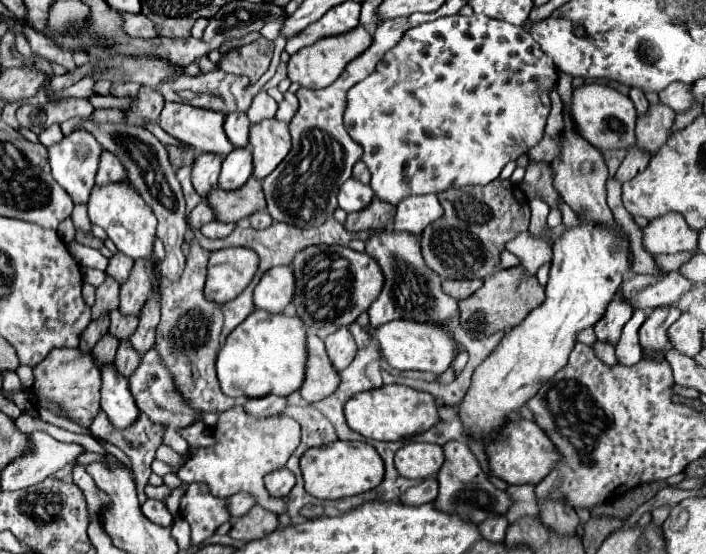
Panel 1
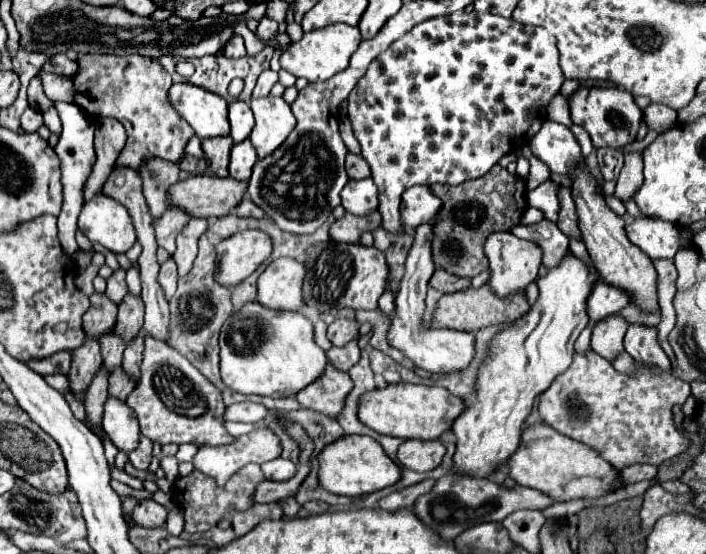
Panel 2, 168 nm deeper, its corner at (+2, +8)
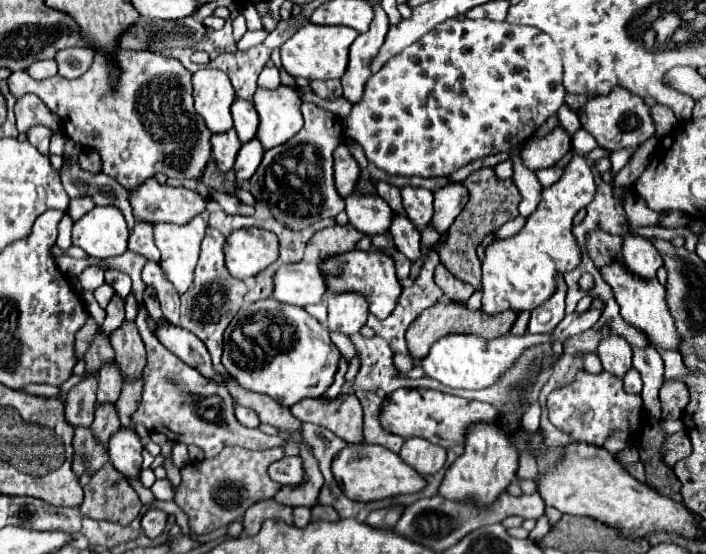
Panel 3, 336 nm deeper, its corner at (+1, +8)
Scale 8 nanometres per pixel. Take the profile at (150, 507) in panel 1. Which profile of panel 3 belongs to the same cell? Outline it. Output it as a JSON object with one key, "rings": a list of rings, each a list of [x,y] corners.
{"rings":[[[151,508],[141,518],[141,528],[149,538],[157,538],[165,530],[165,524],[167,524],[167,514],[163,510]]]}

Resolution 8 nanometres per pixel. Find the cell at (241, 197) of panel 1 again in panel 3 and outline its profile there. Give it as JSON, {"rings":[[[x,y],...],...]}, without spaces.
{"rings":[[[149,178],[137,190],[131,190],[129,200],[135,220],[147,220],[153,224],[185,224],[197,214],[203,214],[211,198],[185,186],[159,184],[155,178]]]}

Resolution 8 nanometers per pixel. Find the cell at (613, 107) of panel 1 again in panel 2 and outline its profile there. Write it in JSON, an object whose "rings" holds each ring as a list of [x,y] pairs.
{"rings":[[[580,86],[574,96],[570,96],[572,122],[584,126],[592,138],[594,148],[624,148],[636,140],[642,110],[636,106],[634,96],[620,88],[584,88]]]}

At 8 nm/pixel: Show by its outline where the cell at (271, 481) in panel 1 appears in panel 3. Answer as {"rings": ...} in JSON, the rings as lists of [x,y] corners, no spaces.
{"rings":[[[285,456],[269,466],[269,476],[283,486],[299,484],[303,480],[303,462],[299,456],[293,456],[293,458]]]}

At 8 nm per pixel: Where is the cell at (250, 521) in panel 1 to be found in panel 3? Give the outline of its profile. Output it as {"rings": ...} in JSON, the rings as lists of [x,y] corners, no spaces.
{"rings":[[[261,500],[253,506],[249,506],[249,510],[245,512],[245,518],[243,518],[243,534],[245,536],[255,536],[261,528],[261,524],[269,518],[275,518],[275,520],[283,520],[287,524],[293,522],[293,514],[291,514],[291,508],[289,506],[281,506],[279,502],[275,500]]]}

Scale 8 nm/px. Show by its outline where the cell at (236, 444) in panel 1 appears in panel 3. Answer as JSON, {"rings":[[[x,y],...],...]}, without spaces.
{"rings":[[[295,506],[295,508],[293,508],[293,524],[295,524],[297,528],[307,526],[309,520],[311,520],[311,510],[309,510],[307,506]]]}

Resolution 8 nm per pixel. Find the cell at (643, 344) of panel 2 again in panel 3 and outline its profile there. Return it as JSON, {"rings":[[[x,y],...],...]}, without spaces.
{"rings":[[[633,348],[633,368],[639,370],[643,378],[643,402],[649,418],[661,418],[661,404],[659,404],[659,388],[663,384],[663,360],[655,348]]]}

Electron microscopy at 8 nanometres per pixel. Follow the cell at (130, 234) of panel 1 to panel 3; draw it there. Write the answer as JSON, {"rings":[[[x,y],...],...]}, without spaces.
{"rings":[[[95,206],[73,226],[73,244],[95,258],[123,254],[127,240],[129,230],[125,218],[115,206]]]}

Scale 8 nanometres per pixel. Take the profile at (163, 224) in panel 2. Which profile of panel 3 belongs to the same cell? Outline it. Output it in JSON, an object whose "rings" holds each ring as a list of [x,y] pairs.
{"rings":[[[137,222],[131,236],[129,236],[129,250],[143,254],[147,260],[159,262],[159,250],[153,242],[153,224],[151,222]]]}

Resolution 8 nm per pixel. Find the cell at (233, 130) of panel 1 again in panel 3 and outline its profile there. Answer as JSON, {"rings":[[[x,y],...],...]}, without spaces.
{"rings":[[[235,100],[231,106],[231,114],[233,114],[233,122],[235,122],[235,130],[239,134],[241,142],[249,142],[255,132],[257,132],[257,112],[253,108],[253,102],[249,100]]]}

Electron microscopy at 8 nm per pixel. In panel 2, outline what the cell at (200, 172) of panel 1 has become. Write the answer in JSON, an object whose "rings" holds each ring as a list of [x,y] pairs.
{"rings":[[[216,136],[202,140],[202,148],[210,160],[210,166],[216,176],[226,178],[228,176],[228,162],[230,162],[230,148],[232,148],[230,136]]]}

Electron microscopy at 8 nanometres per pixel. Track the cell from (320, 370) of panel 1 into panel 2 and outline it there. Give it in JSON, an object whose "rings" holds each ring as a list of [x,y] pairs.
{"rings":[[[328,364],[326,374],[320,376],[312,386],[306,386],[296,394],[296,400],[300,402],[300,408],[320,412],[328,418],[338,418],[344,410],[346,396],[352,392],[354,382],[348,374],[336,370],[332,364]]]}

